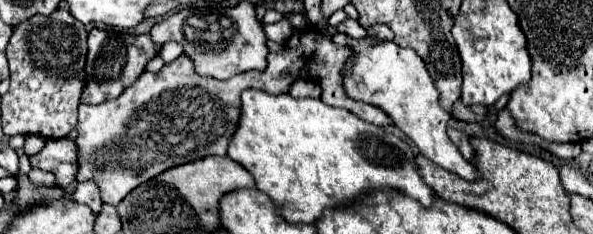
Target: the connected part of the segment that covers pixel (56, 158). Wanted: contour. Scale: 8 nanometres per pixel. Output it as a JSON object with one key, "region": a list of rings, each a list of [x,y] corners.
{"region":[[[49,138],[45,148],[33,156],[29,156],[33,168],[41,168],[53,172],[57,176],[57,186],[69,188],[75,184],[77,174],[77,146],[73,140]]]}

